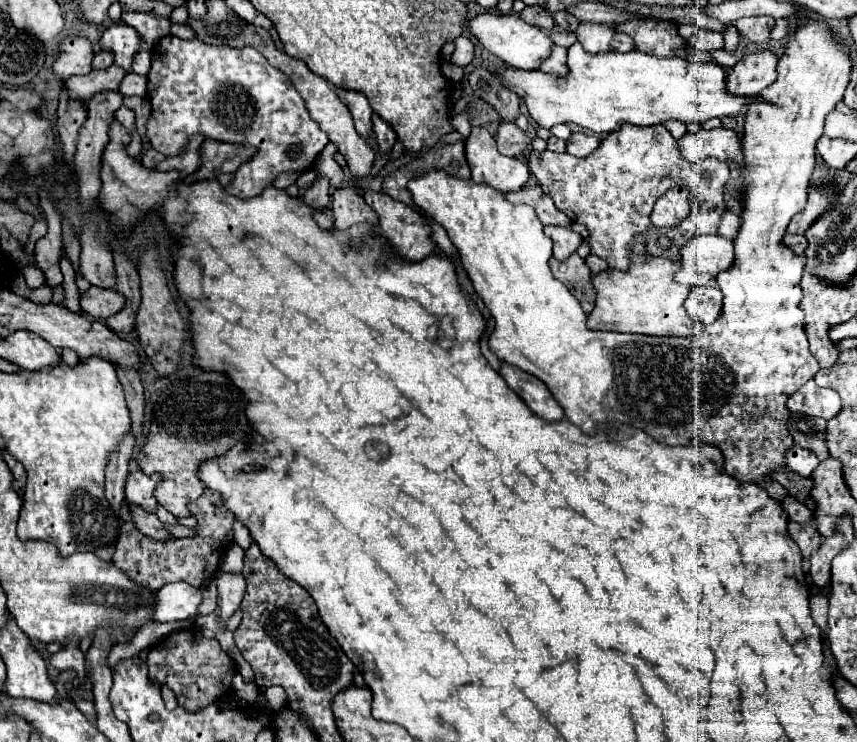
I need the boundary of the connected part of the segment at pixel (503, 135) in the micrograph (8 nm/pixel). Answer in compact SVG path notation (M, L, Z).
M502 124L496 134L498 152L504 156L518 156L520 152L528 150L530 138L524 134L516 124Z

